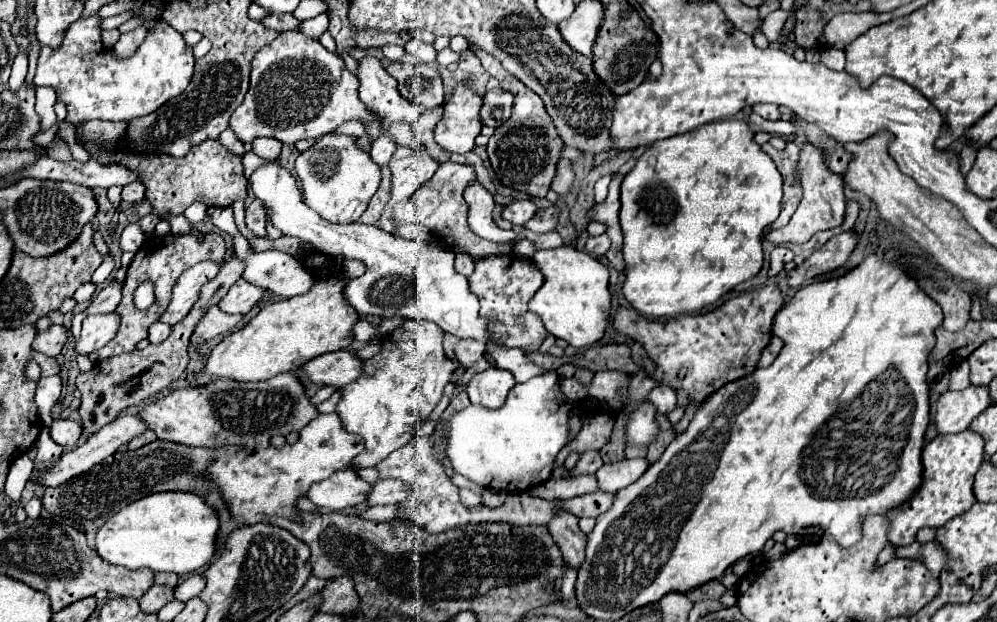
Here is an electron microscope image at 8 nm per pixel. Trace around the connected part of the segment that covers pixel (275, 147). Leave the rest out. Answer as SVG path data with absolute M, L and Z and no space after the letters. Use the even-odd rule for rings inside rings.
M257 138L255 142L253 142L253 152L257 154L257 156L261 156L261 158L267 158L267 160L275 160L275 158L279 158L279 154L281 154L281 142L279 140L275 140L275 138Z

